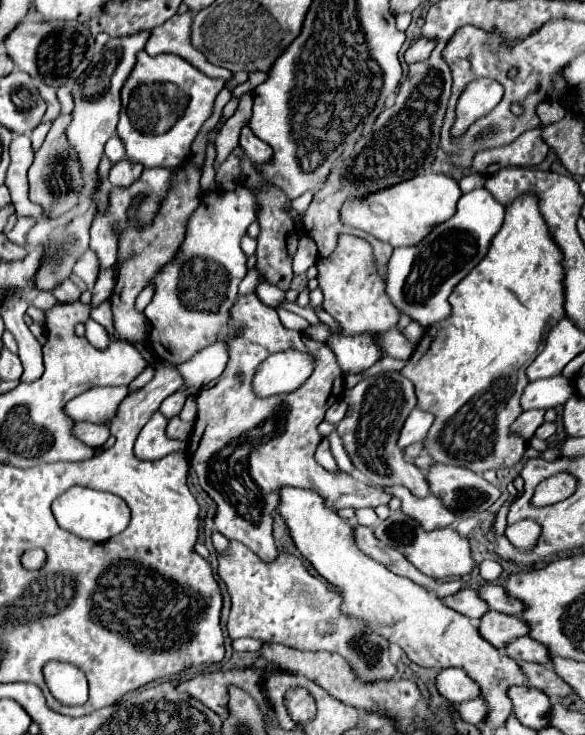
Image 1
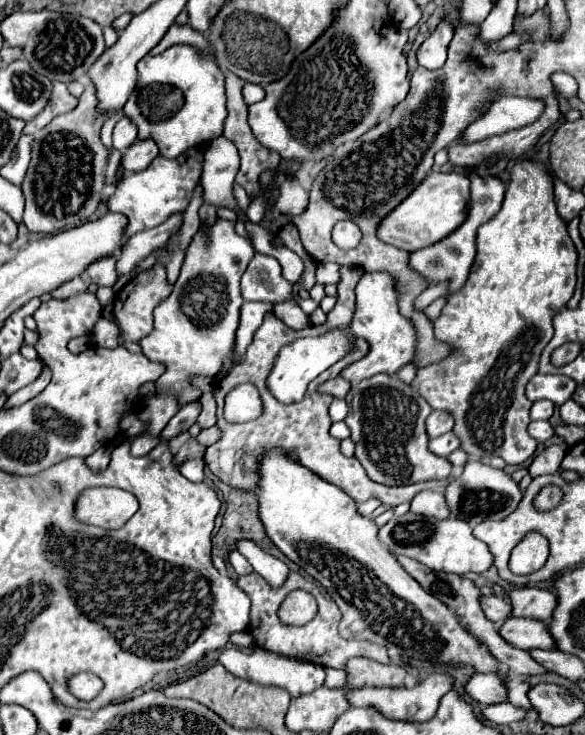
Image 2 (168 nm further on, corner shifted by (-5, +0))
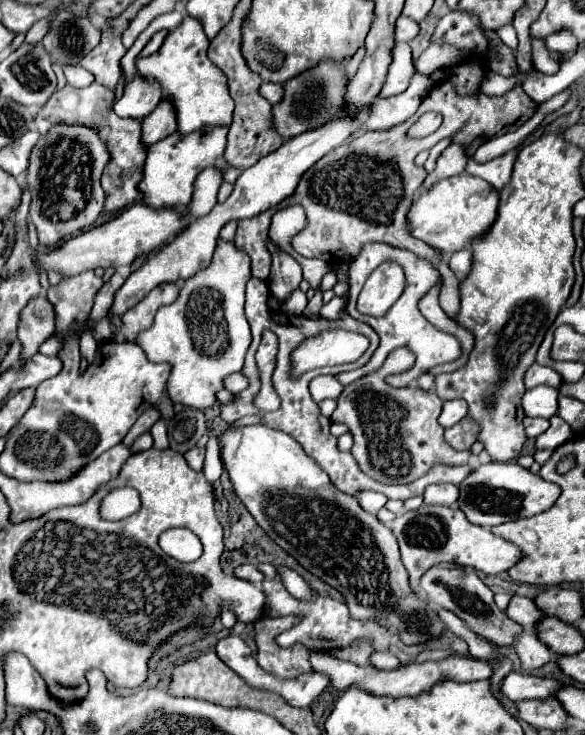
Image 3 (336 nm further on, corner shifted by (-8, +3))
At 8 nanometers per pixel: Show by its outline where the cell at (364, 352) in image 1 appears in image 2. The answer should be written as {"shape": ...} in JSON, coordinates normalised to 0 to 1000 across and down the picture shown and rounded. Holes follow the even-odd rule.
{"shape":[[[624,371],[610,385],[610,401],[621,401],[621,407],[610,410],[603,448],[617,453],[621,461],[631,464],[631,480],[583,506],[583,512],[600,518],[600,522],[638,513],[644,507],[665,507],[665,510],[679,507],[692,494],[706,491],[706,480],[713,469],[713,456],[703,437],[682,429],[672,380],[662,371]]]}

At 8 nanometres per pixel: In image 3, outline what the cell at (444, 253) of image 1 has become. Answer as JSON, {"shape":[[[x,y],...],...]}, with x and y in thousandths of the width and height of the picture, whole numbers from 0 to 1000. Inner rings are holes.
{"shape":[[[815,188],[805,195],[797,204],[800,220],[797,223],[797,234],[807,237],[807,239],[821,239],[827,242],[831,248],[838,248],[848,259],[858,259],[858,253],[872,245],[872,237],[875,237],[875,229],[879,229],[879,220],[882,220],[882,212],[885,212],[885,204],[892,201],[882,199],[879,204],[838,218],[838,220],[827,220],[827,223],[817,223],[809,215],[809,210],[815,203]]]}

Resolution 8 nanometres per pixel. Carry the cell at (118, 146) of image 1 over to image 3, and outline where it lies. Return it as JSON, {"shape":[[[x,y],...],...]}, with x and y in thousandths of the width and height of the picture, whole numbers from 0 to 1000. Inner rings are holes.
{"shape":[[[236,98],[232,103],[212,117],[209,131],[195,139],[195,152],[205,161],[246,161],[253,158],[274,139],[277,122],[267,109],[250,109]]]}

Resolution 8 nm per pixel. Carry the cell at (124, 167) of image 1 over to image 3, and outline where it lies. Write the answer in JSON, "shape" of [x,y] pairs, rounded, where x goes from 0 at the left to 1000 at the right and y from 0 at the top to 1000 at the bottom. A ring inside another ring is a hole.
{"shape":[[[277,133],[274,141],[267,144],[263,152],[256,152],[246,163],[243,163],[243,188],[246,196],[260,196],[270,193],[274,188],[301,180],[304,169],[301,169],[301,152],[297,144],[287,133]]]}

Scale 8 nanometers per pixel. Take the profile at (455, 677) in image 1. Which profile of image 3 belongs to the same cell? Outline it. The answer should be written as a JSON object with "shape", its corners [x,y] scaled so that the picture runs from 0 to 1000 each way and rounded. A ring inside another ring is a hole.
{"shape":[[[872,914],[862,928],[858,928],[858,941],[872,950],[872,952],[930,952],[930,950],[944,950],[950,947],[950,941],[961,936],[964,931],[944,922],[923,922],[923,920],[906,920],[906,917],[892,917],[892,914]]]}

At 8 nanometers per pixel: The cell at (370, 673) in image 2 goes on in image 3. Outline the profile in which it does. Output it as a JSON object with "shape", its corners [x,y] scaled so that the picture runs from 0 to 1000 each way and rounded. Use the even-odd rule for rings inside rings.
{"shape":[[[639,887],[636,893],[632,893],[632,901],[643,906],[643,909],[650,909],[650,912],[674,912],[674,909],[680,909],[684,906],[684,901],[680,901],[680,895],[677,893],[670,893],[667,887]]]}

